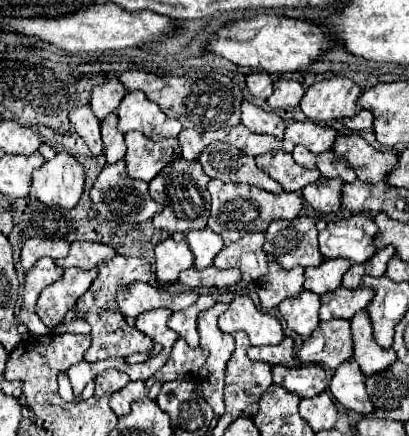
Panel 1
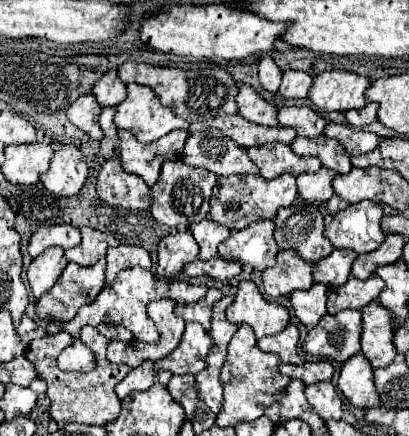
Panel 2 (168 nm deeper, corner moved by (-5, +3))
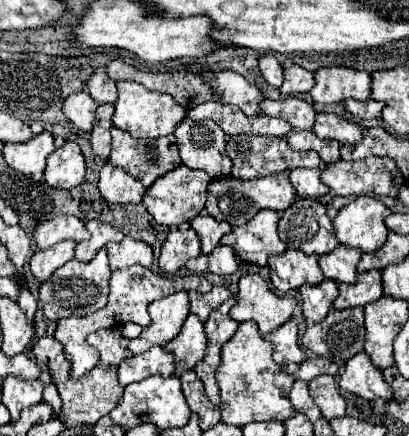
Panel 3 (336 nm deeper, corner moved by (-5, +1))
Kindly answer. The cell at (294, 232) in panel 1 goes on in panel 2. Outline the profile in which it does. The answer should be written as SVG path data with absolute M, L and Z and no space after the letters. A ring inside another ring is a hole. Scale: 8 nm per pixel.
M296 200L276 214L274 238L282 250L296 250L306 262L326 258L334 248L324 236L324 218L316 204Z

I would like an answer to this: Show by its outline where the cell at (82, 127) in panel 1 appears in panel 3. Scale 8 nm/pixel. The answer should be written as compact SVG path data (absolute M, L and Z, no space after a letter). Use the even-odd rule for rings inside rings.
M76 92L66 98L62 112L74 126L78 126L84 132L90 132L94 128L96 108L98 108L98 104L92 100L92 96L88 92Z

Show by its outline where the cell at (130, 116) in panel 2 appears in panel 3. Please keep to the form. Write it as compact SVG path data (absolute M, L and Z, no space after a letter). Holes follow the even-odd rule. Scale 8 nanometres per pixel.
M122 80L116 86L118 86L118 102L114 104L116 112L112 116L112 122L116 128L132 134L132 138L160 138L172 134L178 122L186 118L186 110L170 94L150 92L142 84L130 80Z

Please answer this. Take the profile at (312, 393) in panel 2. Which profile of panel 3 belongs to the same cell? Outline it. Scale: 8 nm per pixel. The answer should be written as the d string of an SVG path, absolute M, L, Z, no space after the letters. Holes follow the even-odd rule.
M332 376L314 378L312 382L308 382L308 388L310 388L312 400L322 410L322 416L326 420L334 420L334 418L342 418L344 416L346 402L340 396L340 392L336 388L336 380Z

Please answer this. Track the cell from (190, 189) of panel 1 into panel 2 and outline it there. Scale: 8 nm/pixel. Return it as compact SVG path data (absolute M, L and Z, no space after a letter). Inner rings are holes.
M180 160L176 162L166 162L162 164L162 172L158 182L152 186L152 204L150 204L150 214L158 224L166 226L178 226L178 224L192 224L198 220L204 220L210 210L210 196L212 188L216 184L216 174L204 170L204 168L190 168L182 164Z

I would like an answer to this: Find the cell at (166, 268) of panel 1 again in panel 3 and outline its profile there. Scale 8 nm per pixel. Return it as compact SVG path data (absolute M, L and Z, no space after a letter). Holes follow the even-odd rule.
M172 228L166 242L162 244L158 266L162 274L176 274L184 264L200 254L200 240L192 228Z

